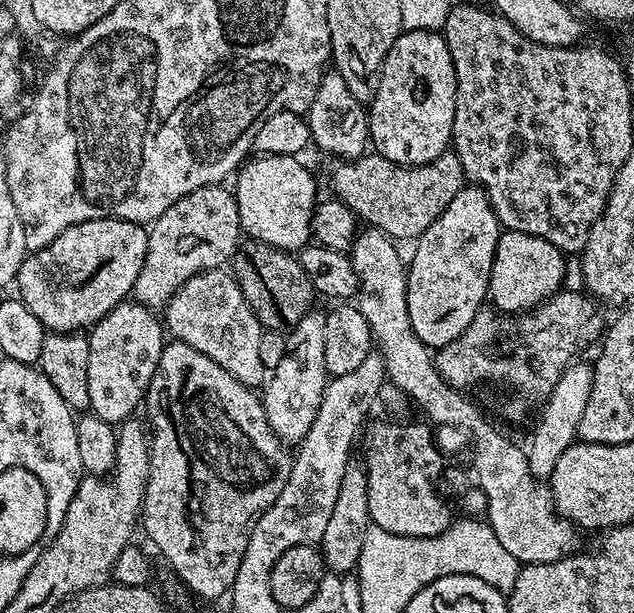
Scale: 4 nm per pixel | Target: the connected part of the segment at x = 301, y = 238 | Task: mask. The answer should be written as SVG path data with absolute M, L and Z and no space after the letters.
M271 153L254 155L236 173L238 189L235 188L233 194L238 201L238 214L243 234L247 238L268 243L274 251L297 251L311 244L312 241L310 224L320 194L313 175L298 160L299 158L294 155L272 155Z

